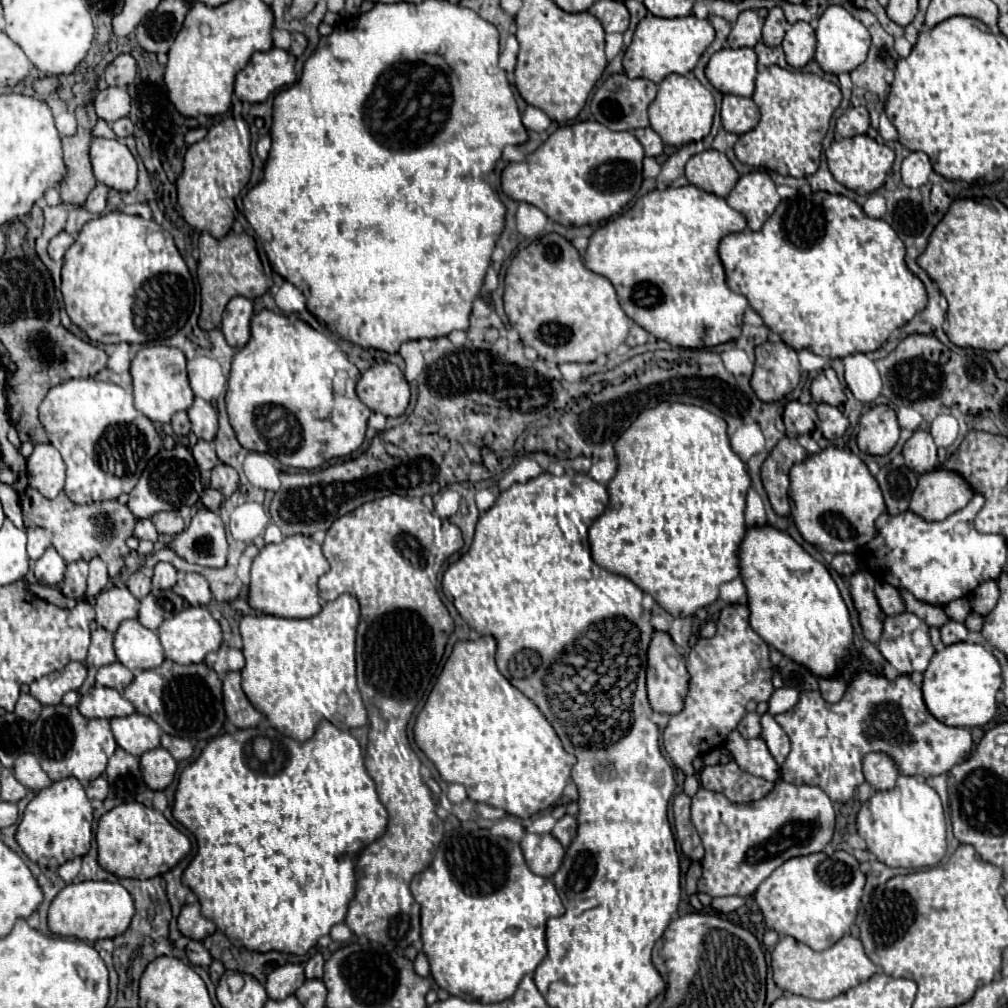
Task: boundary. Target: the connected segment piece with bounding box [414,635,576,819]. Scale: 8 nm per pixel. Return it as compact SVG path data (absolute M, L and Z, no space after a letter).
M486 635L486 637L480 637L476 641L458 641L454 645L454 651L452 655L448 657L424 709L418 713L416 717L416 725L414 725L414 739L418 743L418 747L426 753L426 757L436 765L440 777L446 781L446 783L460 783L466 787L466 793L472 801L482 801L482 803L488 803L492 807L500 807L504 809L506 813L514 815L514 817L520 817L520 819L530 819L534 813L546 809L546 807L552 807L558 803L558 799L562 797L562 791L564 787L570 783L570 771L576 763L576 759L564 751L562 747L562 741L558 739L554 727L548 723L548 719L540 713L540 709L534 705L534 701L530 701L522 691L518 691L514 685L510 685L510 681L498 671L496 667L496 661L494 661L494 655L496 655L496 639Z

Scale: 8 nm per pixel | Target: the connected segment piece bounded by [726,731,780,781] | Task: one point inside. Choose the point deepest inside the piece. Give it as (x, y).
(752, 755)

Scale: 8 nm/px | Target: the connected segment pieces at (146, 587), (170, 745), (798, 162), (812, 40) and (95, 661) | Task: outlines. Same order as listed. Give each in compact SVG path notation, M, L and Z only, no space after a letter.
M142 571L134 573L134 575L126 581L126 585L128 585L130 593L132 593L136 599L142 599L142 597L146 597L146 595L150 593L150 579L148 579Z
M162 735L162 747L166 751L170 751L170 755L174 755L176 761L182 761L182 759L190 759L192 755L192 743L182 739L182 737L172 737L172 735Z
M764 67L756 77L752 99L758 105L762 119L752 131L740 135L734 145L736 157L746 165L776 171L780 175L808 177L816 173L820 167L822 139L828 131L834 109L842 101L840 87L812 73Z
M798 21L788 27L786 37L782 41L786 61L794 69L802 69L810 59L814 59L816 53L816 33L810 27L810 23Z
M98 627L96 631L92 631L92 643L90 643L90 649L88 649L86 665L94 665L98 669L98 667L114 663L116 655L114 655L112 643L114 643L114 635L108 633L106 629Z

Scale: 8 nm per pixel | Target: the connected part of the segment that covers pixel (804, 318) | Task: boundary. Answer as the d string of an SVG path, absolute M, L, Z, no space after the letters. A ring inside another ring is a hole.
M816 191L812 193L810 197L804 197L804 195L796 195L794 199L786 199L782 201L774 215L764 223L764 227L760 231L740 231L740 233L730 233L726 235L722 241L720 241L720 259L724 263L724 269L726 269L726 281L728 281L728 287L734 291L734 293L742 293L750 307L764 319L766 327L770 327L770 331L778 333L782 337L782 341L790 347L794 347L796 351L802 351L802 349L810 349L814 351L816 355L822 355L822 357L830 357L830 359L836 359L836 357L846 357L846 355L852 355L852 353L872 353L876 349L880 349L888 335L894 331L894 329L900 329L904 327L918 311L922 311L928 303L928 295L926 295L926 289L922 285L922 281L906 267L906 261L904 261L904 255L906 255L906 247L904 243L898 239L896 231L884 221L884 219L872 219L868 217L862 207L844 197L844 195L830 195L826 191Z

